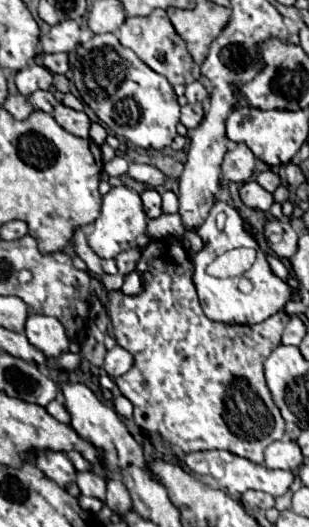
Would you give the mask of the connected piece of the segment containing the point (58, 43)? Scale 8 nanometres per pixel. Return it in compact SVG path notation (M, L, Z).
M65 19L63 23L49 29L49 33L41 39L41 47L45 53L69 53L79 43L79 25L71 19Z

